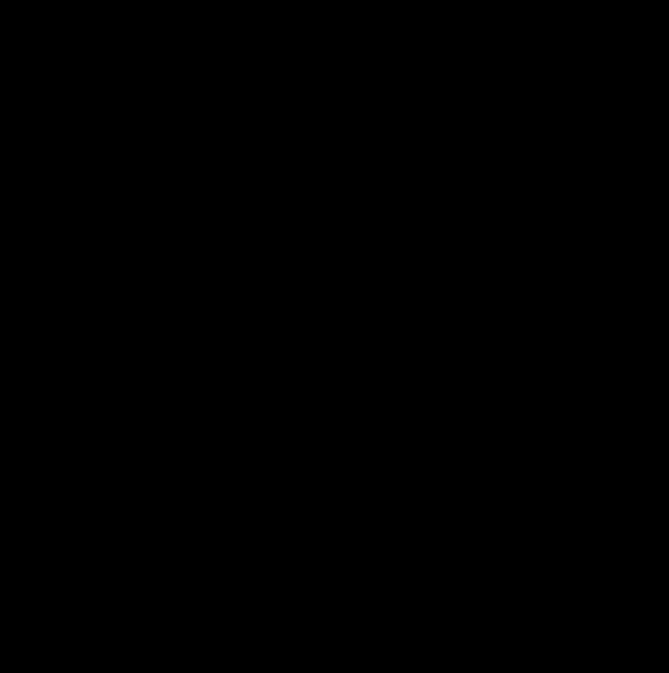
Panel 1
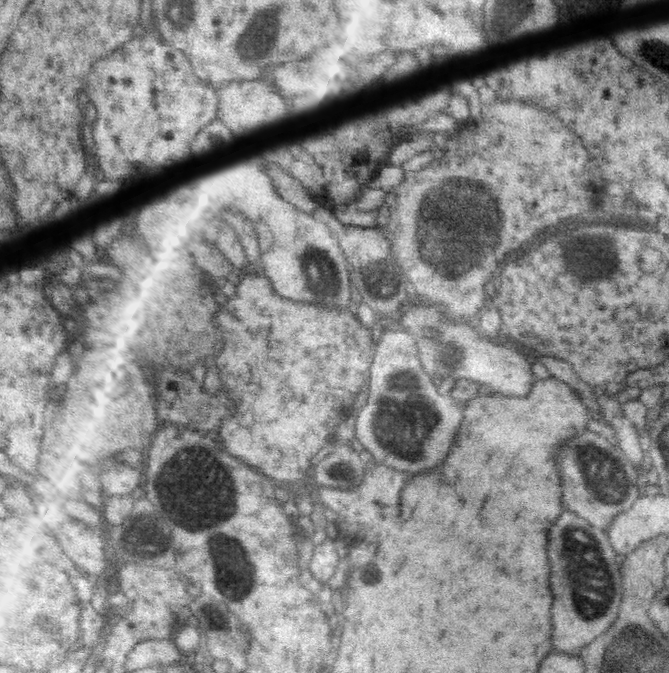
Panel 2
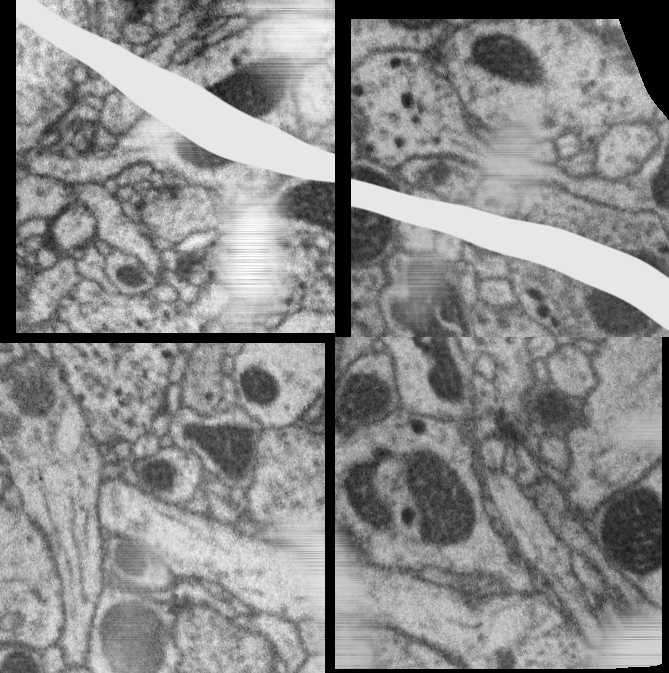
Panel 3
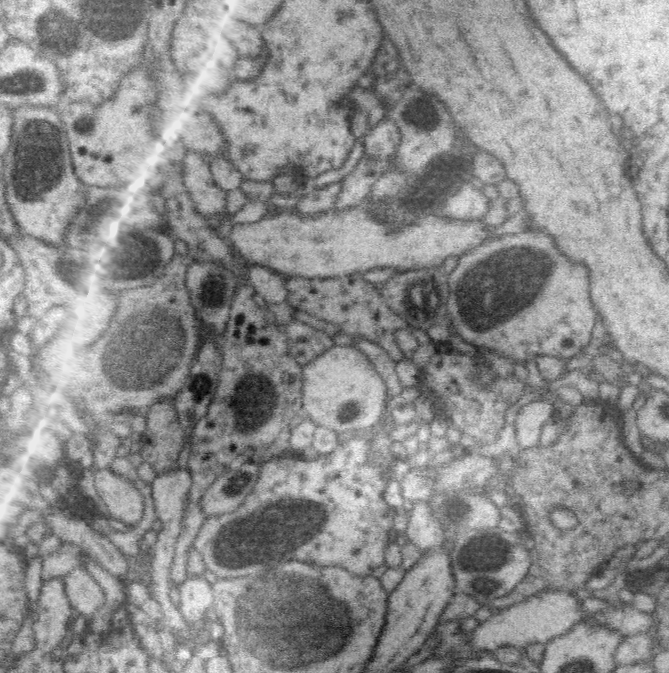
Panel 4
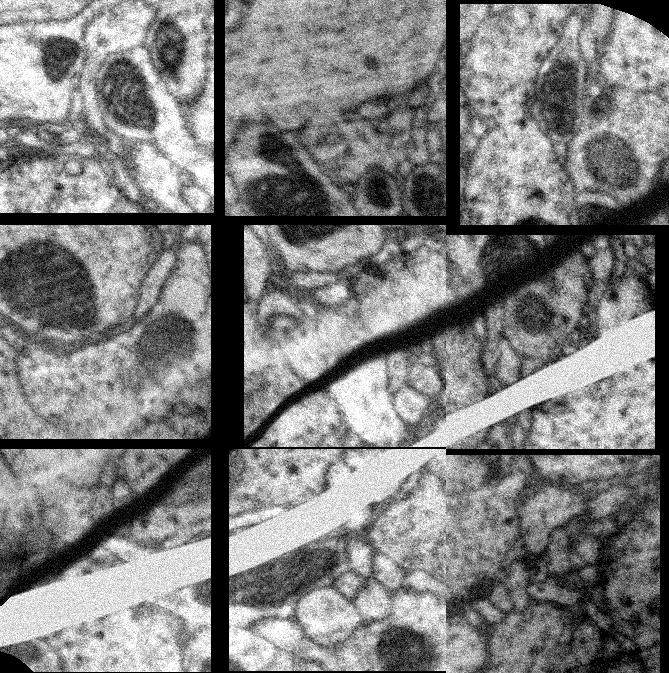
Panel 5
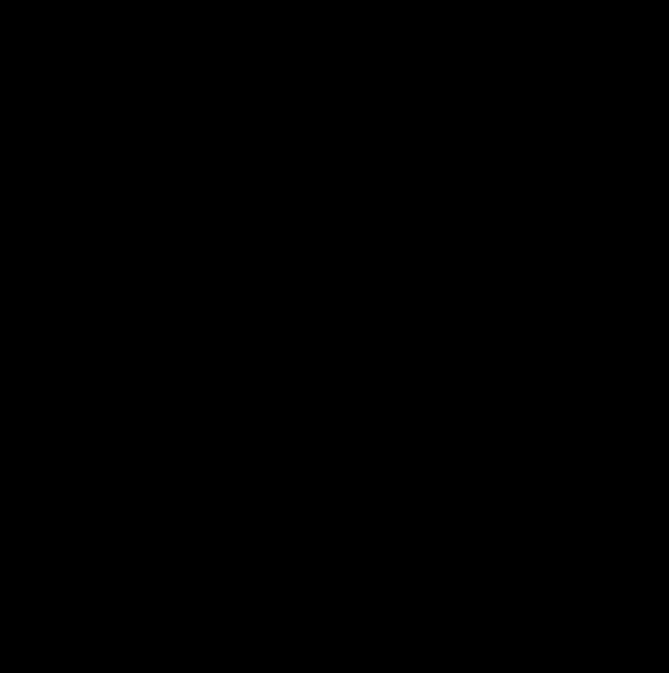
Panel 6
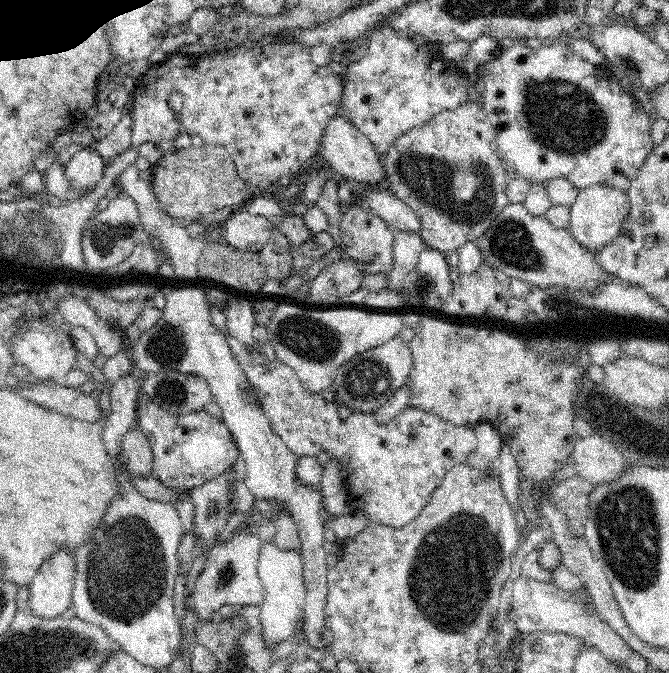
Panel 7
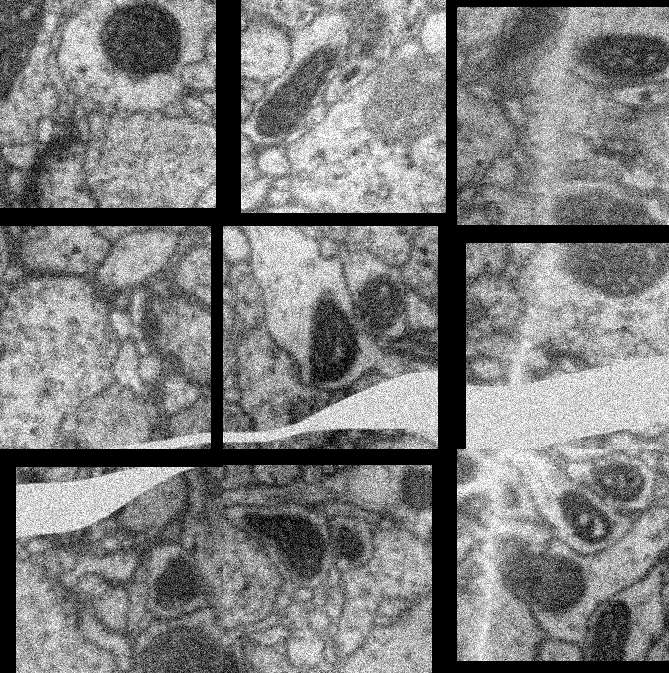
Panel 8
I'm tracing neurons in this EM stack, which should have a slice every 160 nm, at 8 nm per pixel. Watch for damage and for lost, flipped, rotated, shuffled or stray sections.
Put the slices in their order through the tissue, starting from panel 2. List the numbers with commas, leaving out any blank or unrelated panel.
2, 5, 8, 7, 3, 4

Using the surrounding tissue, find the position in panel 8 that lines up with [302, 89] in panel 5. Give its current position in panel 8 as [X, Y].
[464, 572]

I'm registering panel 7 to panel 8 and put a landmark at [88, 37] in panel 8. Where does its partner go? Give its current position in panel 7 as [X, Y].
[550, 71]

